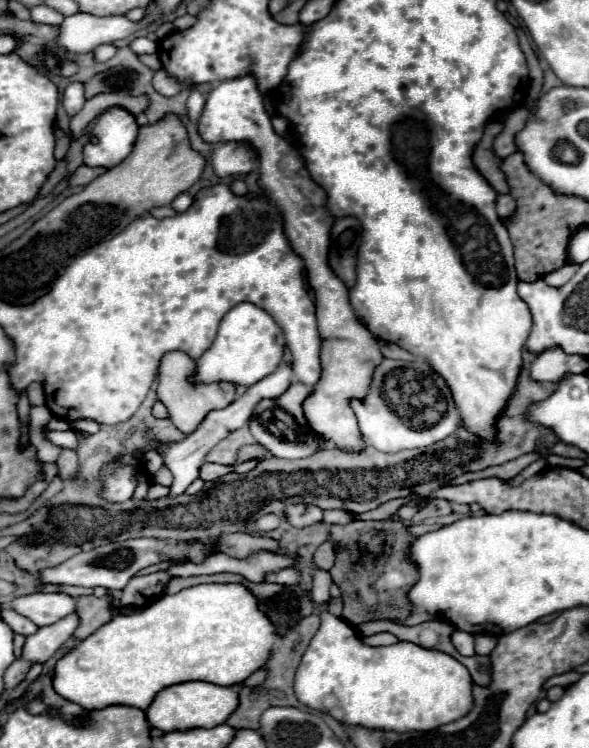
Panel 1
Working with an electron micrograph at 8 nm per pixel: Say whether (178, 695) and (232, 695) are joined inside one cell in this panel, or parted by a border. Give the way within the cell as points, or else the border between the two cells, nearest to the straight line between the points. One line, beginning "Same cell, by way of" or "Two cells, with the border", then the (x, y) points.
Same cell, by way of (194, 704)

